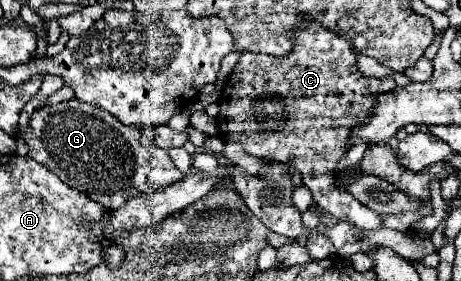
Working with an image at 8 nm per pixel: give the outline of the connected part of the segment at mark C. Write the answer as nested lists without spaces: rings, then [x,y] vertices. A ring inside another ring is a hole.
[[[301,20],[295,38],[295,52],[289,54],[287,58],[273,58],[267,54],[253,54],[253,52],[243,52],[239,56],[219,100],[221,108],[217,116],[219,136],[225,142],[241,142],[245,152],[249,152],[251,156],[281,160],[297,168],[297,172],[301,172],[303,184],[311,190],[315,204],[323,212],[333,214],[343,222],[351,222],[357,228],[381,228],[381,216],[377,212],[363,206],[351,194],[345,194],[341,190],[335,192],[333,180],[325,180],[323,174],[329,174],[331,168],[335,168],[337,160],[347,152],[353,120],[359,114],[357,104],[363,104],[367,94],[381,94],[393,90],[395,86],[397,84],[391,76],[385,78],[363,76],[357,64],[355,50],[343,38],[337,38],[333,32],[327,32],[325,28],[321,28],[321,24],[313,20]]]

